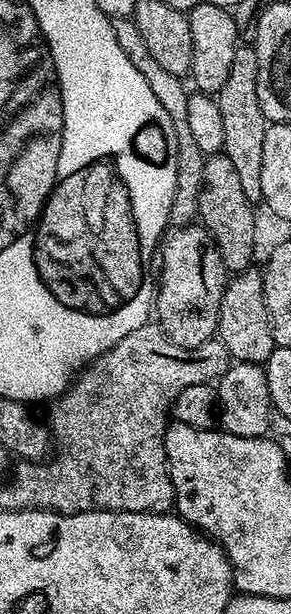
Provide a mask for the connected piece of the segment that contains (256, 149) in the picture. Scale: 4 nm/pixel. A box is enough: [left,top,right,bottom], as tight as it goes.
[216,44,268,160]

